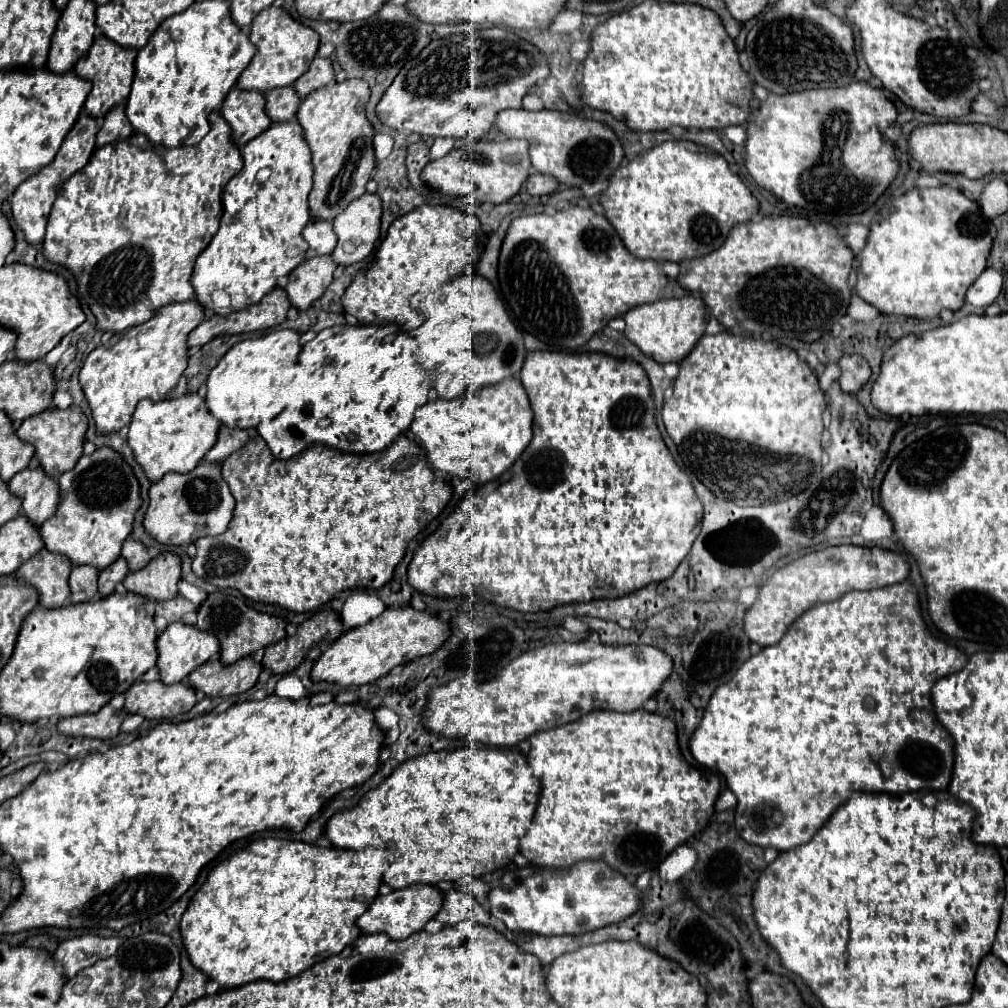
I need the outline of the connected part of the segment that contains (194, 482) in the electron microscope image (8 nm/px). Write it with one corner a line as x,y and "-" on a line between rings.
201,461
189,473
167,473
151,485
149,497
151,503
143,525
159,543
167,545
189,545
199,537
225,533
235,509
235,499
221,475
221,465
209,461

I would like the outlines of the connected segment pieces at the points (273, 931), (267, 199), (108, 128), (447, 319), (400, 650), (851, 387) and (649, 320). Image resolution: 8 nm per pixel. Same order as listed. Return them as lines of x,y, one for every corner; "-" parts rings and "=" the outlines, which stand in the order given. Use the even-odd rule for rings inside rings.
279,839
251,842
213,867
181,919
183,943
193,965
229,989
257,979
285,981
317,961
341,953
361,935
357,919
377,897
389,859
391,853
379,847
353,851
=
297,121
273,123
267,131
263,131
255,139
251,139
241,149
241,155
243,155
245,165
225,185
225,191
223,191
221,227
215,233
209,247
205,249
205,253
201,253
201,257
197,259
197,265
195,265
195,271
191,277
197,301
209,313
217,315
229,315
233,311
239,311
243,307
249,307
249,305
261,301
277,285
279,277
289,275
305,259
305,251
309,247
307,241
303,239
301,231
311,219
307,195
313,187
313,165
311,165
311,151
303,137
303,127
-
263,167
271,169
271,177
265,183
259,183
255,179
255,175
=
119,103
105,115
105,123
103,123
101,131
97,133
97,145
123,141
131,133
133,133
133,127
125,115
125,103
=
479,273
459,275
453,281
447,281
445,285
441,285
441,289
429,293
425,299
425,305
427,305
429,317
419,329
413,329
411,335
417,339
417,345
419,345
417,359
421,361
421,365
427,371
433,371
437,377
435,389
437,389
439,397
453,399
453,397
465,393
467,389
493,385
505,377
519,375
525,353
527,353
525,345
523,345
523,335
515,327
515,323
509,319
507,309
503,307
495,287
485,277
481,277
=
389,607
381,617
375,617
367,625
345,631
335,645
331,645
315,663
311,677
315,681
329,681
337,685
365,685
387,675
397,665
409,663
415,657
437,651
451,635
449,621
441,621
431,611
417,611
407,607
=
845,355
845,357
841,357
839,367
843,371
841,377
839,377
839,385
847,393
857,393
871,377
871,367
861,355
=
685,295
681,299
659,299
655,303
637,305
629,309
623,319
627,323
625,337
635,343
645,355
663,365
669,361
683,361
695,347
695,343
705,335
707,309
697,295

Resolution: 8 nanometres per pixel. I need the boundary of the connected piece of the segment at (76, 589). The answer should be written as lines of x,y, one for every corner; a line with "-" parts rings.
77,565
71,571
69,587
71,587
71,603
91,601
97,595
97,577
99,571
91,569
91,565

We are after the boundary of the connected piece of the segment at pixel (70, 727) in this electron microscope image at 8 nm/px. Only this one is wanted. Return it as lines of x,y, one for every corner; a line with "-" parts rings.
105,705
97,713
85,713
85,715
75,715
75,717
65,717
59,721
57,729
63,735
81,735
81,737
91,737
91,739
109,739
119,735
121,723
129,717
125,709
113,709
111,705

